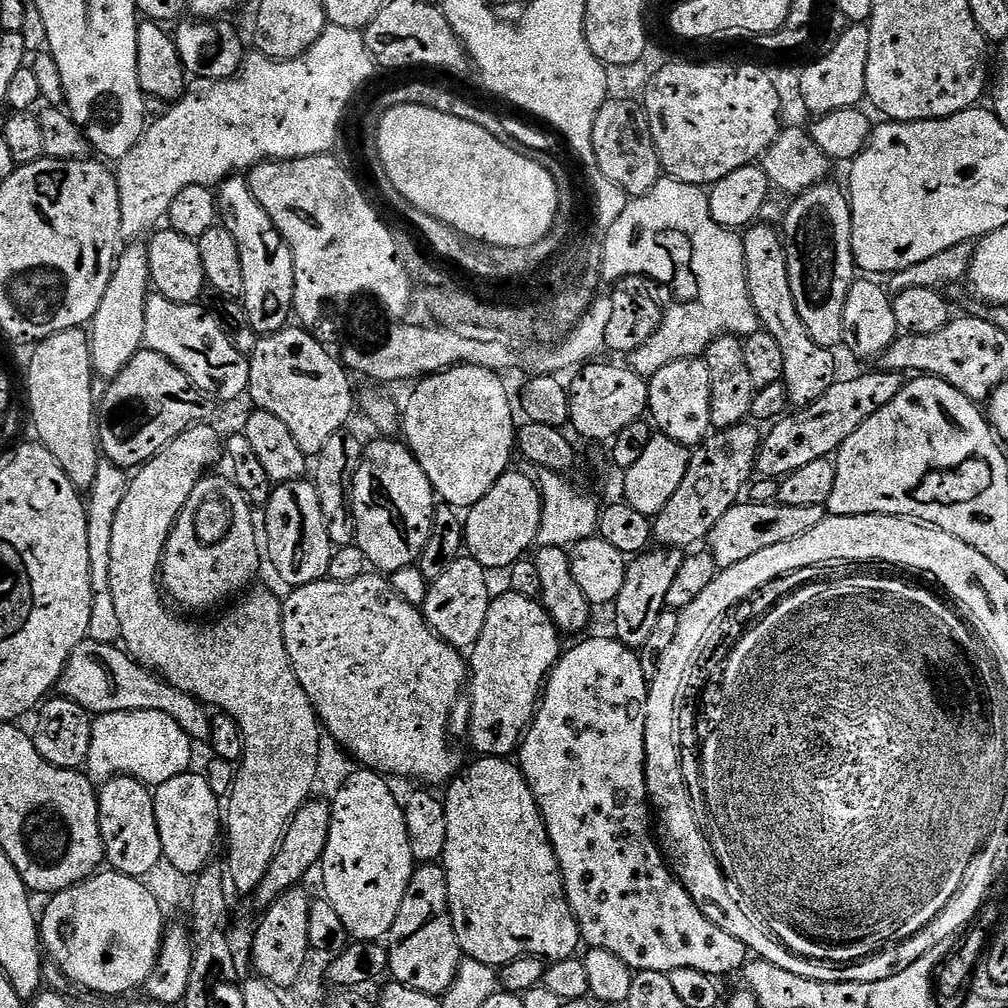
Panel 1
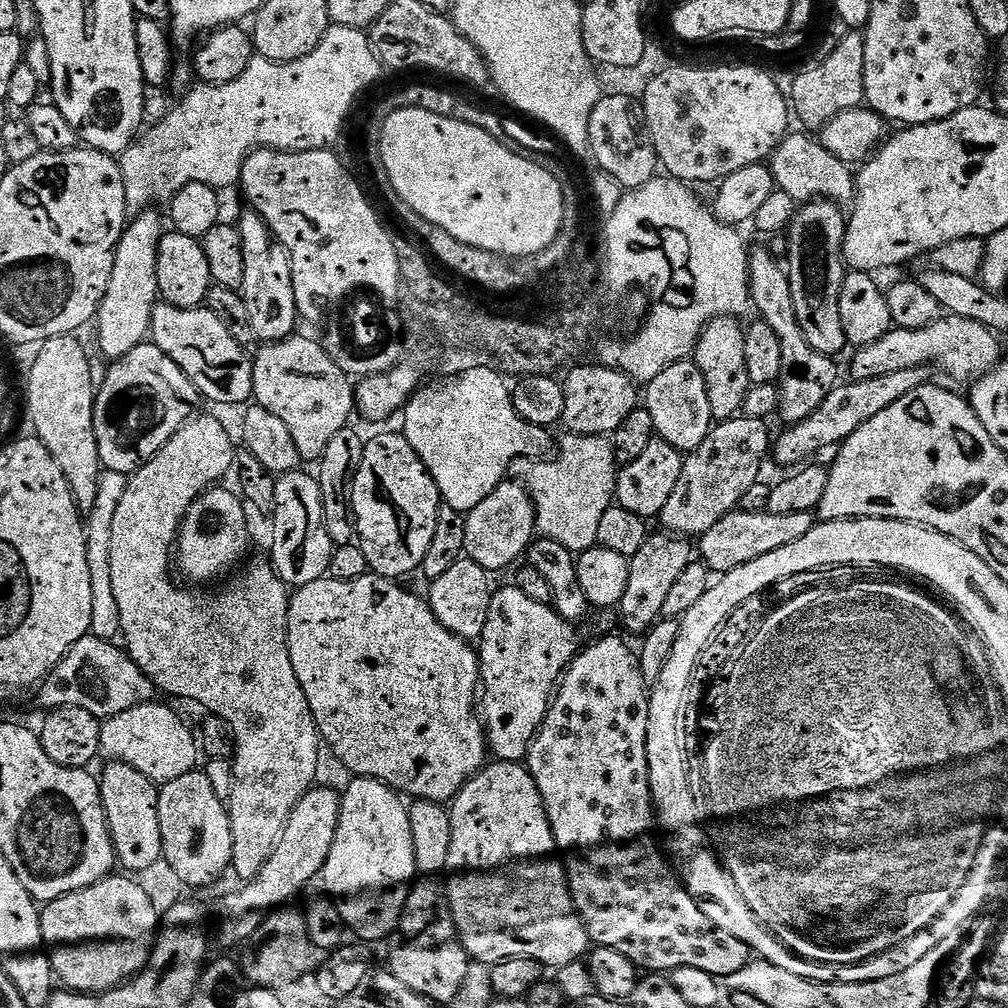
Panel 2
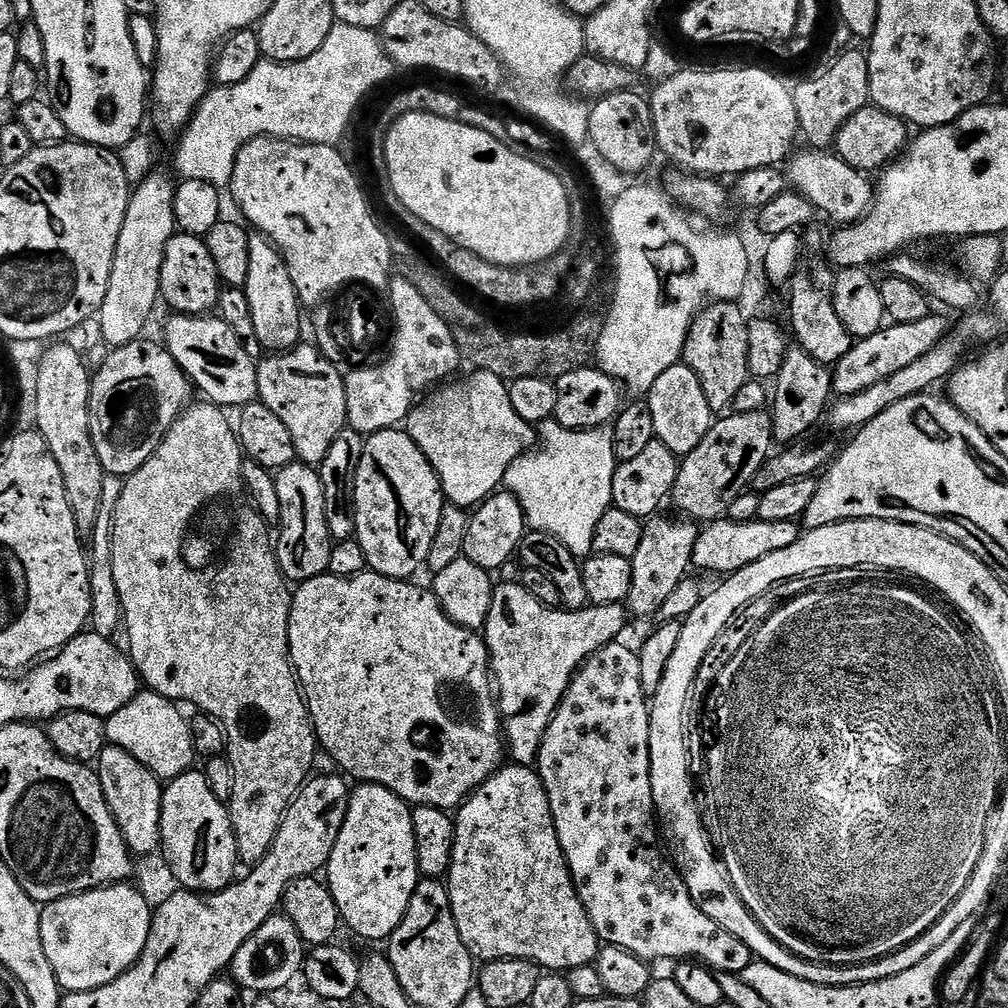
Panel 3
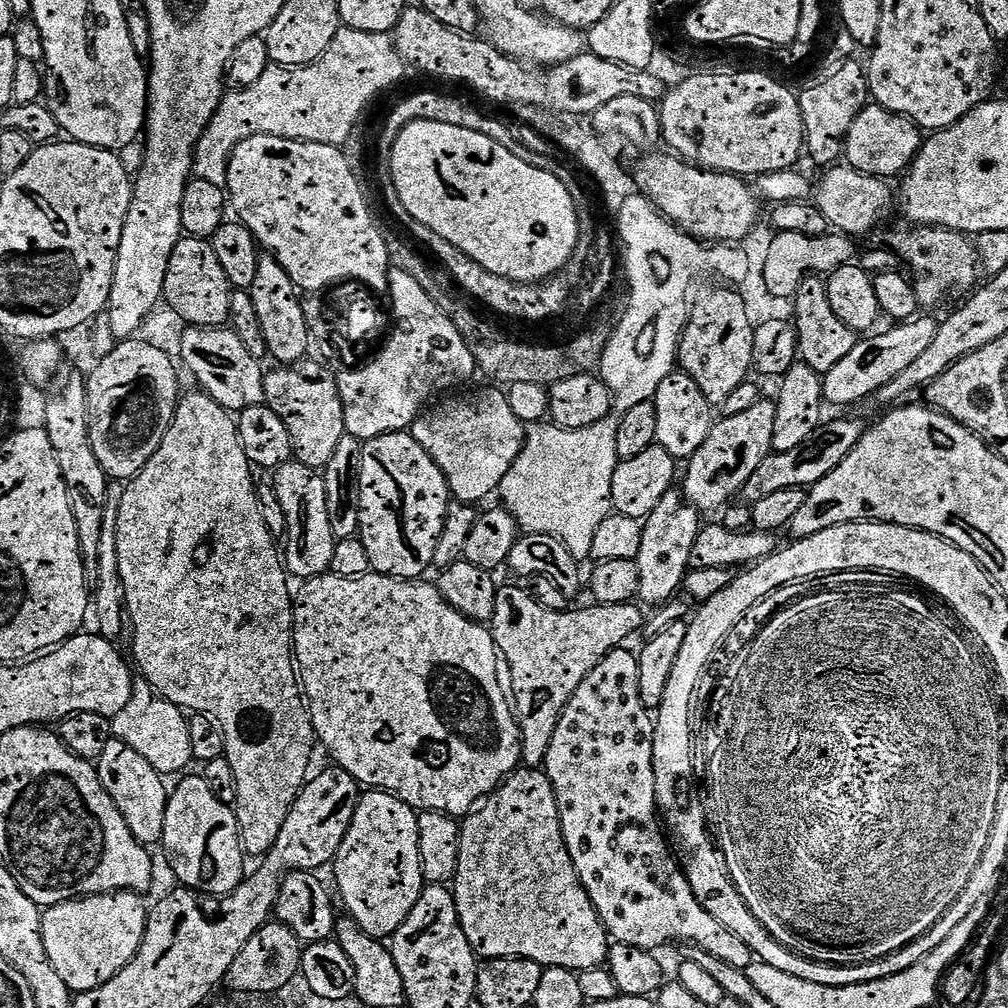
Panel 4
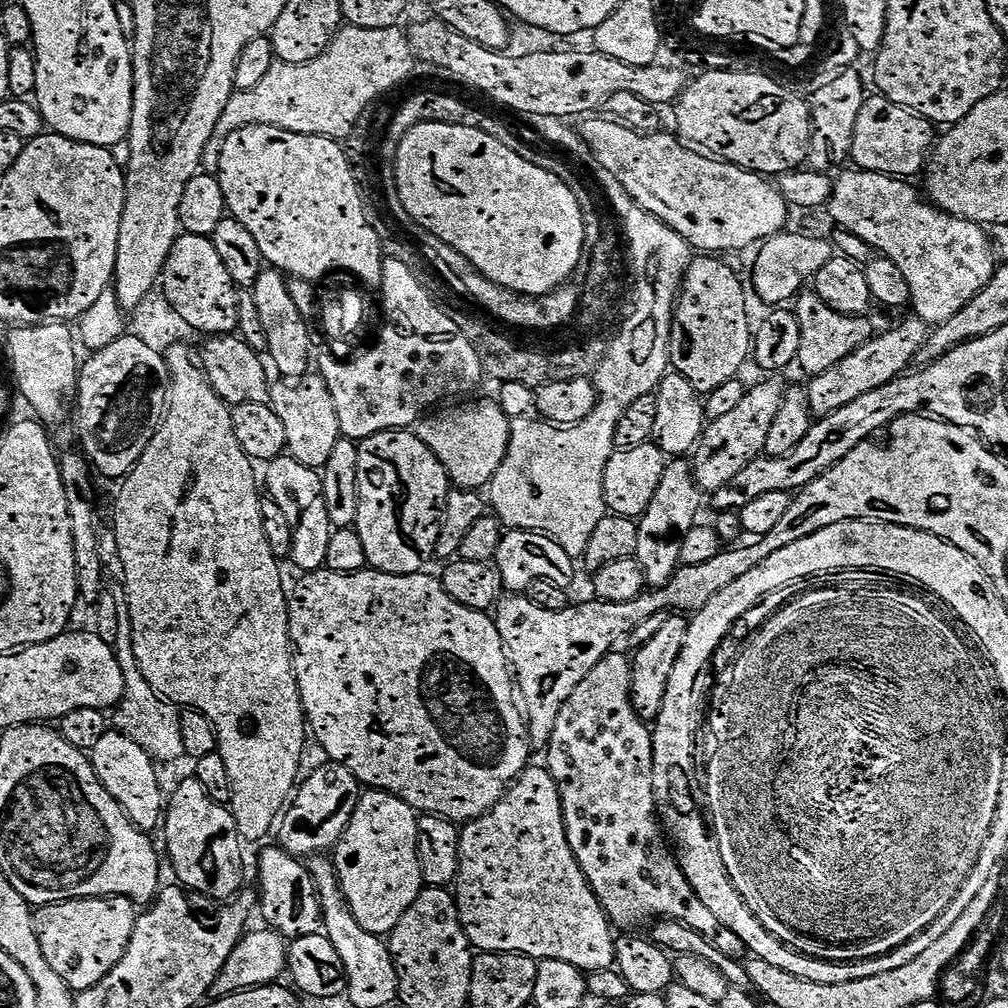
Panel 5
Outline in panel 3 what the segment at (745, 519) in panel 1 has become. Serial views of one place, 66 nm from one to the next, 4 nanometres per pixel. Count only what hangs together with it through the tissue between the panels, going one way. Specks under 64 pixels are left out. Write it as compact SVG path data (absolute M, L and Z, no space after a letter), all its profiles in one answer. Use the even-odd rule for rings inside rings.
M721 518L709 523L708 528L699 533L692 555L695 567L717 568L723 574L731 574L758 562L758 558L766 558L768 554L774 554L778 550L786 550L794 546L794 542L802 535L802 528L797 521L766 522L759 518L753 520L732 520L733 518Z

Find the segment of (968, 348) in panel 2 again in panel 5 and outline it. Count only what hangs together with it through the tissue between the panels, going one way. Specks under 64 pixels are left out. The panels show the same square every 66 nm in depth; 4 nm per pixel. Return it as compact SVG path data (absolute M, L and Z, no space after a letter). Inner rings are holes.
M909 318L905 324L897 326L893 332L873 335L861 348L856 348L854 354L842 358L830 370L820 376L811 377L807 385L808 405L812 408L813 417L828 416L834 410L842 410L846 402L854 402L862 394L870 394L870 390L878 390L878 386L886 386L909 371L911 360L915 361L920 354L920 348L927 342L930 335L929 325L922 320Z

